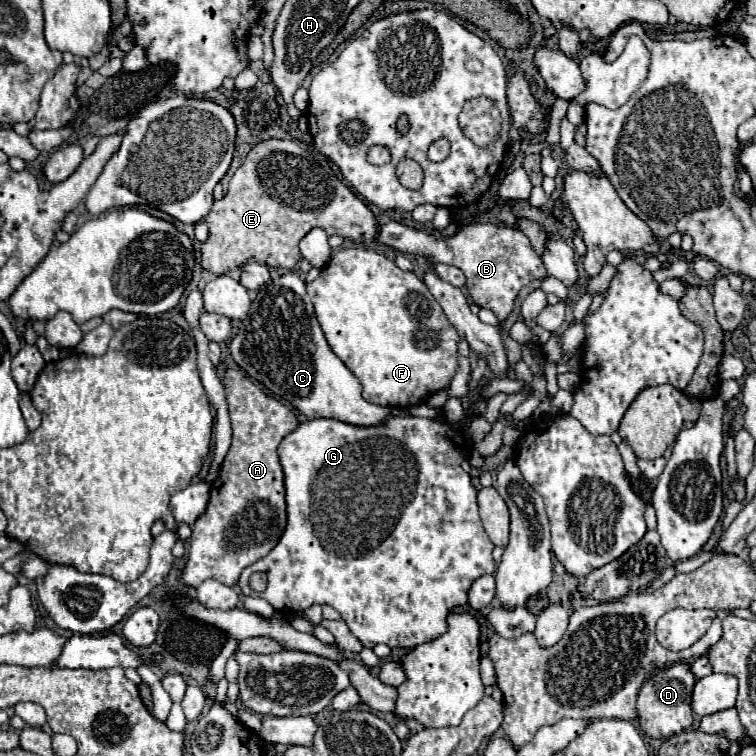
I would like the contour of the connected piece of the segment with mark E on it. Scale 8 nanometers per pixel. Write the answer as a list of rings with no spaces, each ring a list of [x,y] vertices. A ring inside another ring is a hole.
[[[266,140],[256,144],[246,156],[244,164],[234,172],[230,180],[230,188],[226,196],[214,202],[210,214],[206,216],[206,224],[210,228],[208,240],[202,244],[202,266],[212,274],[224,274],[228,270],[236,270],[248,260],[256,260],[270,268],[296,268],[300,260],[298,242],[312,230],[322,228],[328,236],[338,234],[350,240],[370,242],[376,240],[380,224],[372,210],[360,200],[352,190],[334,174],[324,170],[304,148],[304,144],[296,140]]]

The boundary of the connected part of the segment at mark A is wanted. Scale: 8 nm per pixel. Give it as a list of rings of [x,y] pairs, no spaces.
[[[240,370],[226,372],[224,390],[234,434],[222,468],[212,482],[208,508],[190,526],[192,540],[182,582],[194,588],[208,578],[236,586],[240,572],[266,556],[278,544],[286,528],[286,490],[284,472],[278,462],[278,444],[298,428],[296,414],[280,400],[260,390]]]

